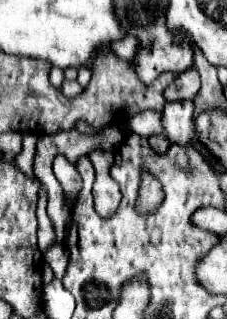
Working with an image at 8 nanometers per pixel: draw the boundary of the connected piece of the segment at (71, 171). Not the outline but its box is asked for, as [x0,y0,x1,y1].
[53,154,81,196]

